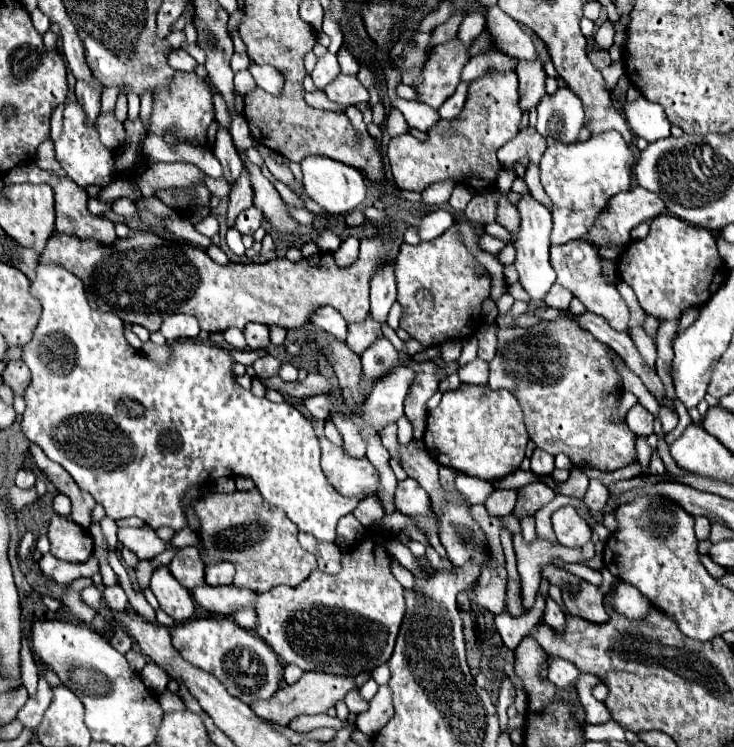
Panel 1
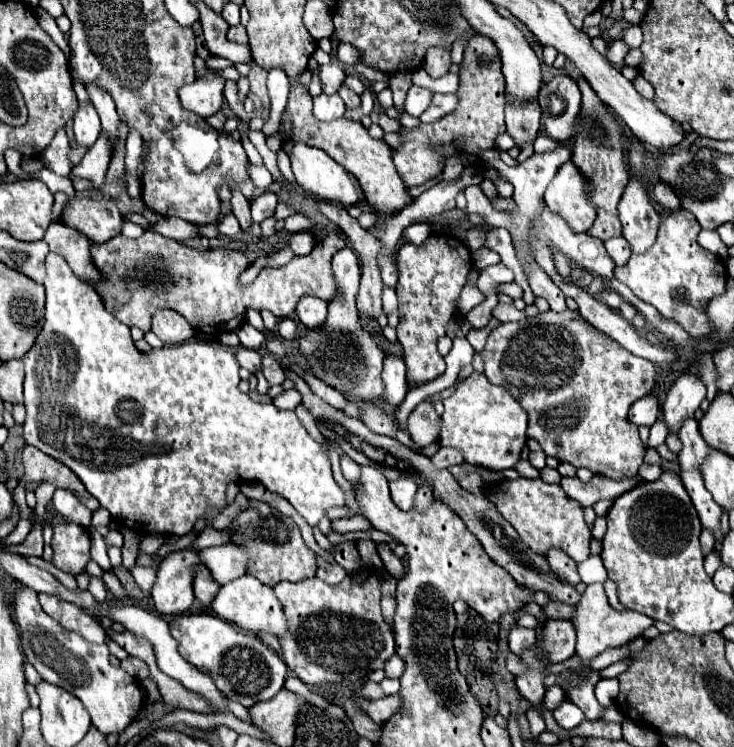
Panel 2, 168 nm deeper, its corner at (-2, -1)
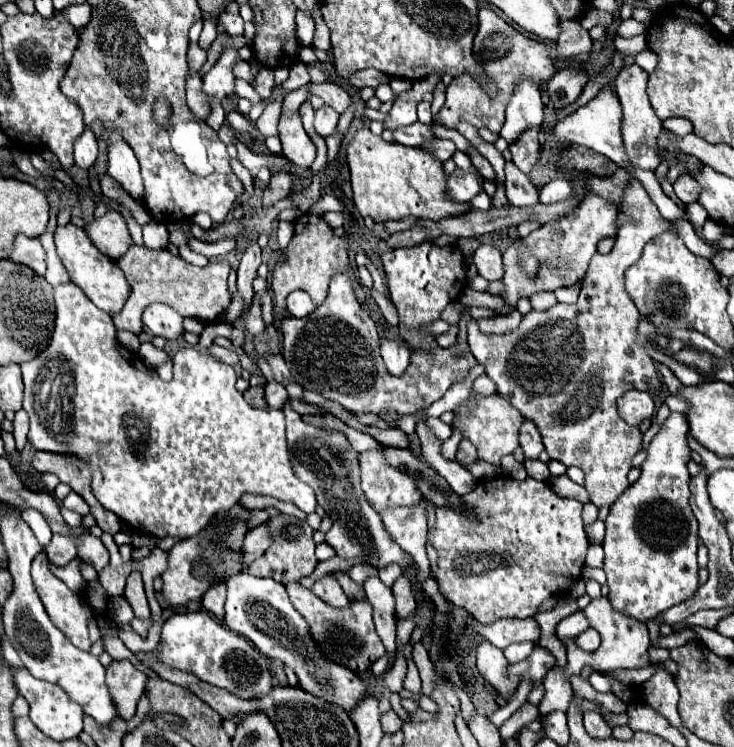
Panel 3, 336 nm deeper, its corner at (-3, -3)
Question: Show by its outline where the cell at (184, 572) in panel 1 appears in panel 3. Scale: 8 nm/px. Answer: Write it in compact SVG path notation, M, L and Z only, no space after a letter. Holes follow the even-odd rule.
M218 583L218 585L212 585L204 597L202 597L202 605L214 613L218 619L222 619L222 613L224 613L224 599L226 599L226 585L224 583Z

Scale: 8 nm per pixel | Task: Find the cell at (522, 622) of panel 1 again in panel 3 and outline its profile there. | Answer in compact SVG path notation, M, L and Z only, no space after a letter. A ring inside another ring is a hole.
M520 641L520 643L512 643L510 647L506 647L504 655L506 655L508 663L518 663L518 661L524 661L532 649L534 649L532 641Z

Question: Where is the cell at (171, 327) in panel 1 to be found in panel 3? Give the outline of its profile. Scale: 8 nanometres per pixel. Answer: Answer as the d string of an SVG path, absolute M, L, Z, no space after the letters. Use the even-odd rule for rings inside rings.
M154 303L144 309L144 325L158 337L164 337L168 341L174 341L182 337L184 325L182 315L176 313L170 305Z

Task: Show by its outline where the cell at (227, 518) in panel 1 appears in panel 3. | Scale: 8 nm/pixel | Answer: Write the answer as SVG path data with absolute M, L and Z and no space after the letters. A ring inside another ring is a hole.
M278 515L266 521L270 537L272 537L272 545L268 547L268 551L256 559L250 567L248 573L254 577L270 577L278 583L286 583L286 581L300 581L302 577L312 575L312 571L318 565L318 559L314 555L316 551L316 543L312 541L312 527L306 521L300 521L292 515Z

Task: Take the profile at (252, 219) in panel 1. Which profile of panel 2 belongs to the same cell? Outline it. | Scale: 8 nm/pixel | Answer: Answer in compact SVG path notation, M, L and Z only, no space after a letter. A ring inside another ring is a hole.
M265 191L255 203L251 203L251 215L253 215L253 221L255 223L261 223L263 219L271 217L275 213L275 207L277 207L277 195L273 191Z

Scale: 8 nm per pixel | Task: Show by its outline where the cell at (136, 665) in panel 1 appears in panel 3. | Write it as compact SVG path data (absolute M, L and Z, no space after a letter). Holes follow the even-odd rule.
M128 659L112 661L106 667L106 681L110 685L110 693L118 701L118 711L124 721L130 721L136 715L136 703L140 695L146 691L148 675L138 671Z

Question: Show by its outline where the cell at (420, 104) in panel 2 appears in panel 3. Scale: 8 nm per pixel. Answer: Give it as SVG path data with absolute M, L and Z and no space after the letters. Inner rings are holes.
M396 99L394 107L390 109L390 117L384 123L384 127L394 129L394 127L402 127L402 125L410 125L416 123L416 101L406 101L406 99Z

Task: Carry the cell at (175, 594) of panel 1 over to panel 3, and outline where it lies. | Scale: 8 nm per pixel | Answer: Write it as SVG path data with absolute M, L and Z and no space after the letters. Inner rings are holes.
M234 505L230 513L220 513L206 529L202 529L200 535L178 541L168 551L168 569L162 573L162 595L172 607L186 605L192 599L200 599L210 585L216 585L218 581L226 583L232 575L242 571L242 565L238 565L238 549L242 545L242 537L246 535L248 517L250 511Z

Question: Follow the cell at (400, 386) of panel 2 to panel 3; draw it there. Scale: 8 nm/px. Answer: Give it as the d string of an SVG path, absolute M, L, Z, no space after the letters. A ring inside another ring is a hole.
M382 341L382 359L392 375L402 375L410 365L410 349L402 341Z

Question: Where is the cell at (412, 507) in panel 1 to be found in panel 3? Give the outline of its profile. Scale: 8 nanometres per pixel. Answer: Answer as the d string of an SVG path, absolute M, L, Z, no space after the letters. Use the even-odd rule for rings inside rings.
M378 449L360 453L360 469L364 495L376 509L414 505L422 501L414 481L410 481L410 477L398 469L388 469Z

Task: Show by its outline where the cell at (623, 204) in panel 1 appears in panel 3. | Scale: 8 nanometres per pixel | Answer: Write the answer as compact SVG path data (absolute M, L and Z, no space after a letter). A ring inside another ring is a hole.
M688 173L680 175L678 181L674 183L674 193L684 205L688 205L688 203L698 199L698 183Z

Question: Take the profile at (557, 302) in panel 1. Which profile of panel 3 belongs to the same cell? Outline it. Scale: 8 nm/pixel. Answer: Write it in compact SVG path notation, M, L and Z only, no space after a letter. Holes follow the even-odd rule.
M542 291L542 293L536 293L530 297L530 303L532 303L532 309L538 309L538 311L546 311L550 307L556 305L556 297L550 293L550 291Z

